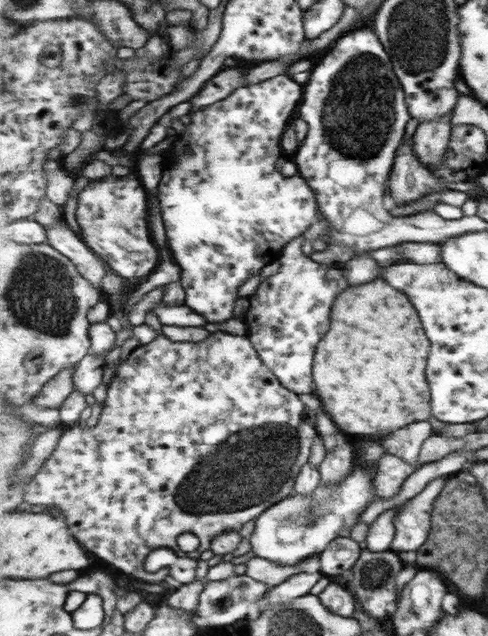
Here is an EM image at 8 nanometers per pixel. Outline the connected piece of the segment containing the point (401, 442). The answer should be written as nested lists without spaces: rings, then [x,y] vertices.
[[[421,421],[410,424],[401,430],[396,430],[387,437],[380,438],[382,445],[389,454],[404,458],[414,464],[416,470],[420,464],[420,454],[424,442],[435,434],[432,422]]]

